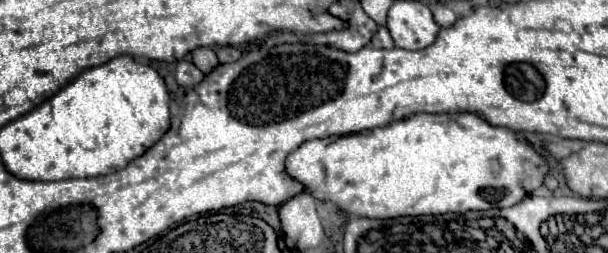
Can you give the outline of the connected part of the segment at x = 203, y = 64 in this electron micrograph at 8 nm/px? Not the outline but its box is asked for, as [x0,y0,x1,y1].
[192,47,220,75]

